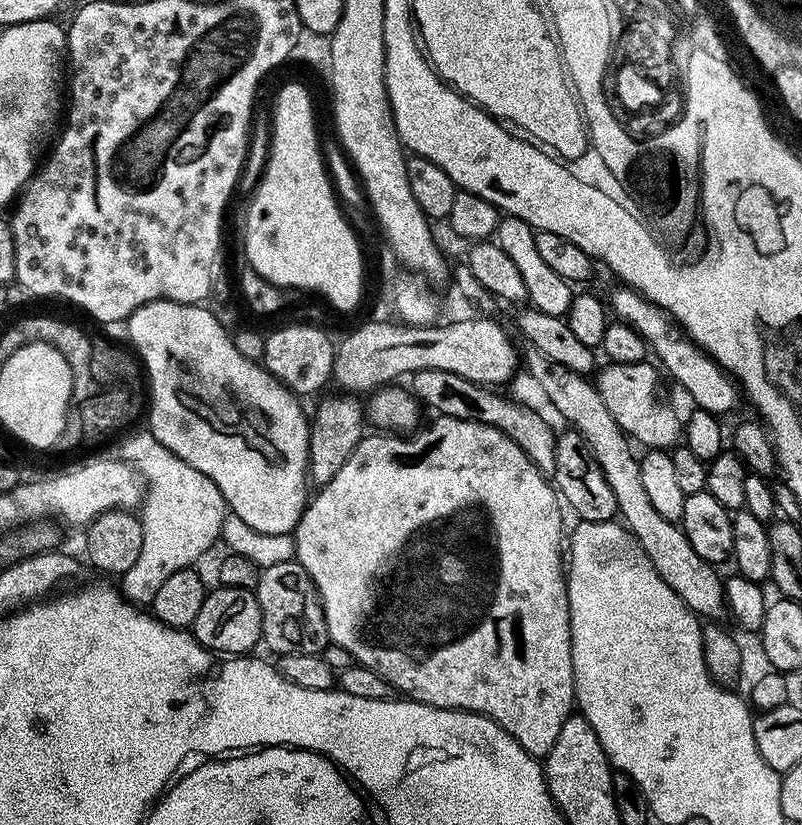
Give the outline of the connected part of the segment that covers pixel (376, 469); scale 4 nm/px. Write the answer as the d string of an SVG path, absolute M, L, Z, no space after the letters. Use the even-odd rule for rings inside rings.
M440 416L433 424L426 424L405 436L368 434L363 437L348 461L328 484L317 491L320 492L317 496L315 493L314 499L304 509L294 533L295 559L300 561L316 586L322 605L322 621L328 627L328 636L332 639L329 641L335 647L346 650L357 663L382 674L382 678L386 678L393 689L407 699L435 708L479 712L502 726L502 730L513 736L530 755L543 758L554 742L558 742L558 733L566 718L573 715L576 703L566 560L563 555L560 557L560 543L566 540L564 516L560 513L561 497L549 477L540 472L532 459L498 429L449 416ZM392 575L412 577L392 584Z

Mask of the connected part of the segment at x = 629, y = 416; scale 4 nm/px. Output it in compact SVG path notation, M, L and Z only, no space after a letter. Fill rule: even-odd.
M605 363L605 368L601 367L595 373L594 383L598 394L602 394L602 402L606 402L606 410L614 414L614 422L618 422L625 436L637 445L645 444L643 447L648 450L668 450L681 439L682 420L681 417L676 417L676 412L670 405L660 401L660 392L656 389L660 384L656 377L657 365L651 363Z

